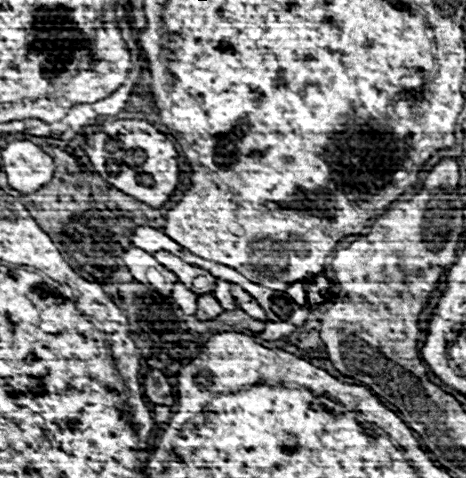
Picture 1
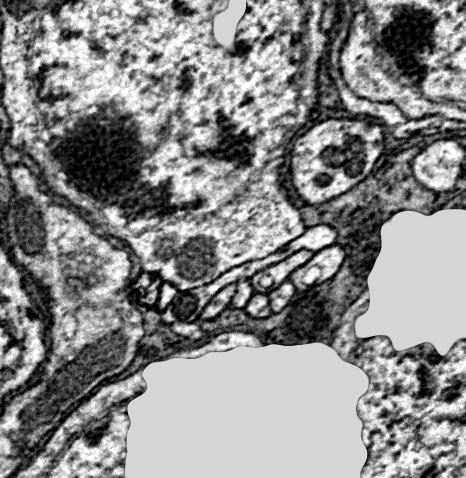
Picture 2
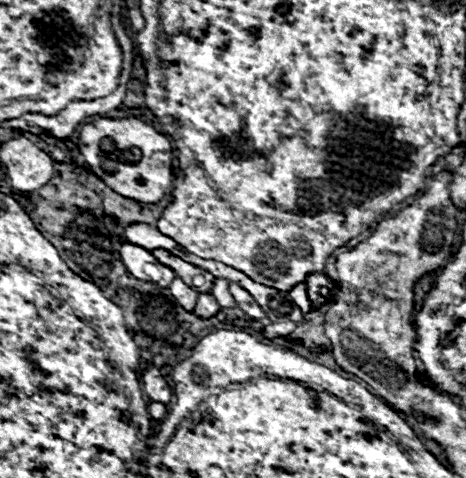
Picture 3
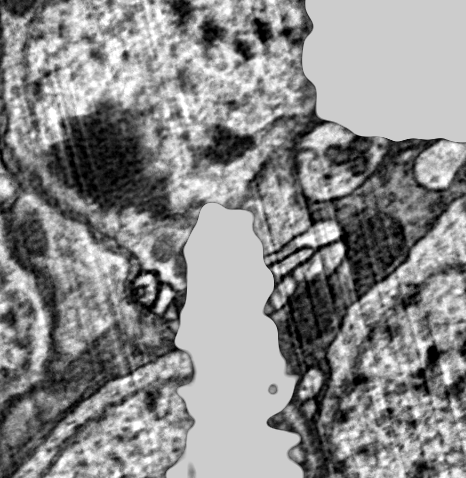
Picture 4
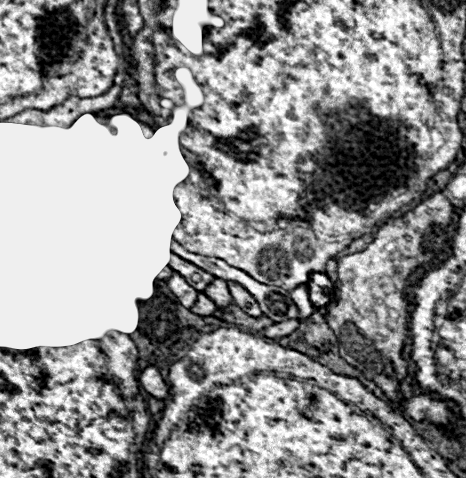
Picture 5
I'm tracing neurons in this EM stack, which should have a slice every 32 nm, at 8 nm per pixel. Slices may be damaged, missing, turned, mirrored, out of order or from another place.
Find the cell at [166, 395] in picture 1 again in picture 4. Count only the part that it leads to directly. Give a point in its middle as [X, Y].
[309, 387]

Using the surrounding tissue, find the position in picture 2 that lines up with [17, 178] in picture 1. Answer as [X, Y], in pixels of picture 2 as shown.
[448, 178]

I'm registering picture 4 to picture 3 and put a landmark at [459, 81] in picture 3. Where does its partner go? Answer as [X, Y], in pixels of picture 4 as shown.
[6, 81]

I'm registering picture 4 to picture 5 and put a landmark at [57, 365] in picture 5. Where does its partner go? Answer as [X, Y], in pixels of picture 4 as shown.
[408, 365]

